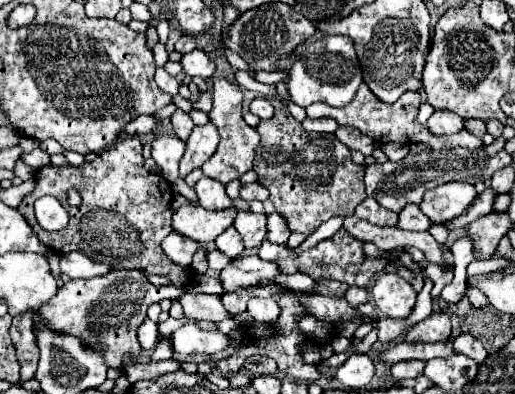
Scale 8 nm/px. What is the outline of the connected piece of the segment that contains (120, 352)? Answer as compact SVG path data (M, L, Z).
M115 269L105 277L93 279L71 279L67 281L49 303L39 311L45 327L49 331L67 333L81 339L89 349L103 353L107 367L123 369L123 355L137 357L141 353L137 341L139 315L147 317L147 309L161 299L174 299L182 296L184 289L175 286L155 287L147 281L143 271L137 269Z

